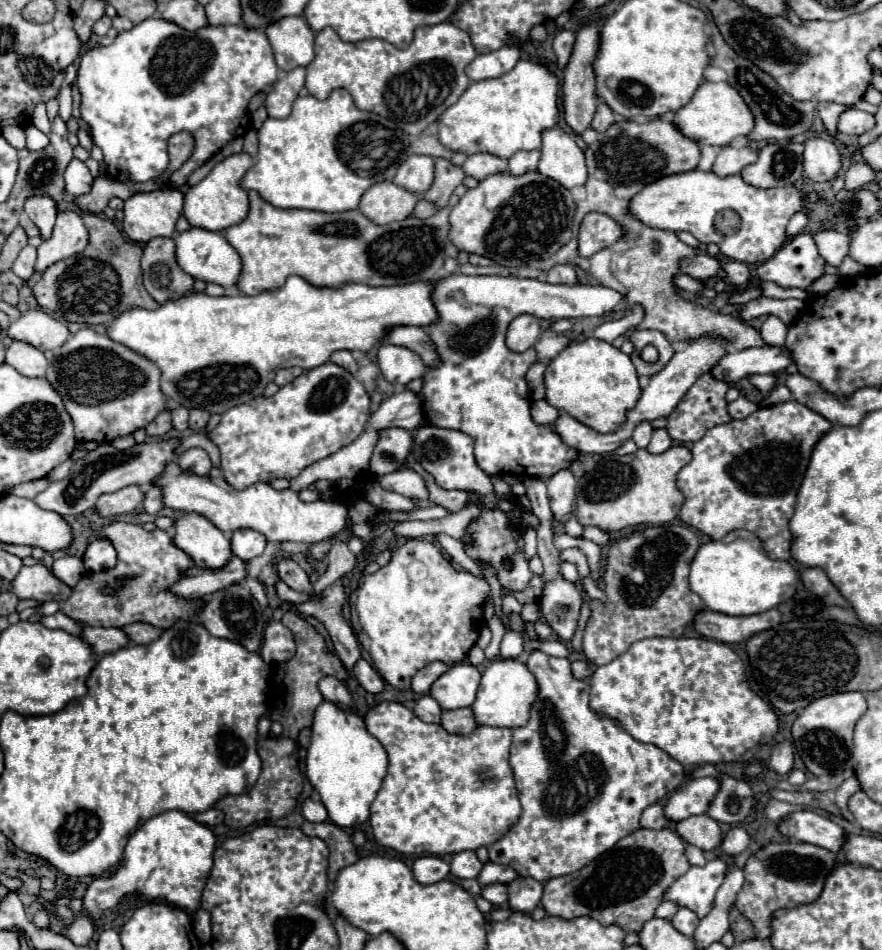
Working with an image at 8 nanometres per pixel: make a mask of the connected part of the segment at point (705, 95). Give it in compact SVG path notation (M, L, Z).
M702 82L692 100L676 112L674 124L684 136L698 144L728 146L736 136L748 136L756 122L752 118L752 110L748 110L748 104L740 98L734 86L728 86L728 82Z

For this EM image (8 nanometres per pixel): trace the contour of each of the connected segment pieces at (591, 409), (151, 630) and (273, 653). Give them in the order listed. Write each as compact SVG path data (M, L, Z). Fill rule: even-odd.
M588 338L584 342L572 342L570 346L566 346L548 364L548 368L544 372L544 382L546 382L546 402L548 404L558 408L560 412L570 414L572 418L590 426L598 434L608 434L608 432L616 430L616 426L622 426L626 412L632 410L632 406L636 406L636 398L640 398L638 374L636 374L636 368L632 364L630 356L626 356L612 344L596 340L596 338Z
M144 622L128 624L128 626L124 626L122 630L132 638L134 644L148 644L148 642L154 642L154 640L162 634L162 630L156 630L156 626L148 626L148 624L144 624Z
M270 622L264 636L264 646L260 650L262 658L268 664L282 664L288 662L296 654L294 634L282 622Z

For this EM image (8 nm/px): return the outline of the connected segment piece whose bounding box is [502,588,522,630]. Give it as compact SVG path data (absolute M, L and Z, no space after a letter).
M502 588L502 592L504 592L504 626L508 630L508 614L510 612L520 612L522 610L522 604L506 588Z

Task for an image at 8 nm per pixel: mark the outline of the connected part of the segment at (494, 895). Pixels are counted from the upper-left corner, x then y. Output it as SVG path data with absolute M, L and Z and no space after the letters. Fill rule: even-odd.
M488 884L482 888L482 896L494 906L502 906L508 902L508 890L504 884Z

